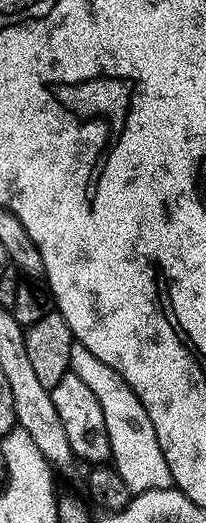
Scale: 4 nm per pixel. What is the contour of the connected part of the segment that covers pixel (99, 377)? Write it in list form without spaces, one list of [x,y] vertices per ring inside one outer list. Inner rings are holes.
[[[78,343],[71,346],[70,372],[75,373],[77,379],[81,379],[81,383],[85,383],[85,387],[89,387],[93,395],[97,395],[97,403],[101,403],[101,415],[105,419],[105,431],[107,432],[107,445],[111,448],[110,460],[113,462],[113,468],[121,475],[121,479],[125,479],[125,487],[129,487],[132,494],[144,493],[150,489],[172,488],[169,463],[165,463],[165,455],[161,455],[161,443],[157,443],[157,431],[153,431],[153,423],[141,399],[137,399],[129,383],[125,383],[125,379],[121,379],[121,375],[117,375],[113,367],[105,367],[105,363],[97,359],[97,355],[85,351],[85,347]]]

